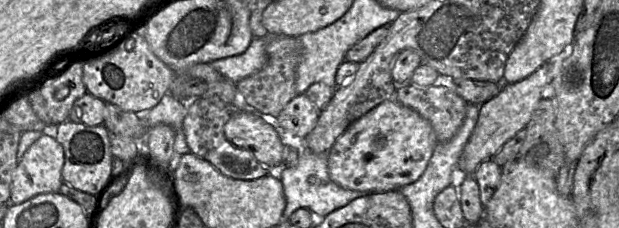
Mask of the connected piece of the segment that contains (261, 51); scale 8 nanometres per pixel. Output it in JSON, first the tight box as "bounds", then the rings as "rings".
{"bounds":[209,38,267,83],"rings":[[[253,38],[248,49],[237,56],[218,59],[209,64],[232,83],[259,72],[267,61],[264,38]]]}

